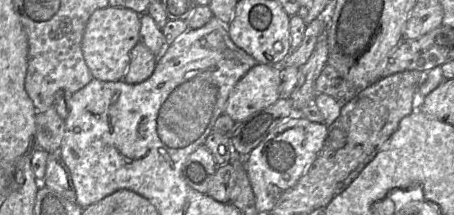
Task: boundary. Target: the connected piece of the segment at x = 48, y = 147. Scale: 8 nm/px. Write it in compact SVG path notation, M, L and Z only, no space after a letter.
M54 107L45 111L36 111L35 135L36 147L49 154L58 154L65 131L65 120Z

